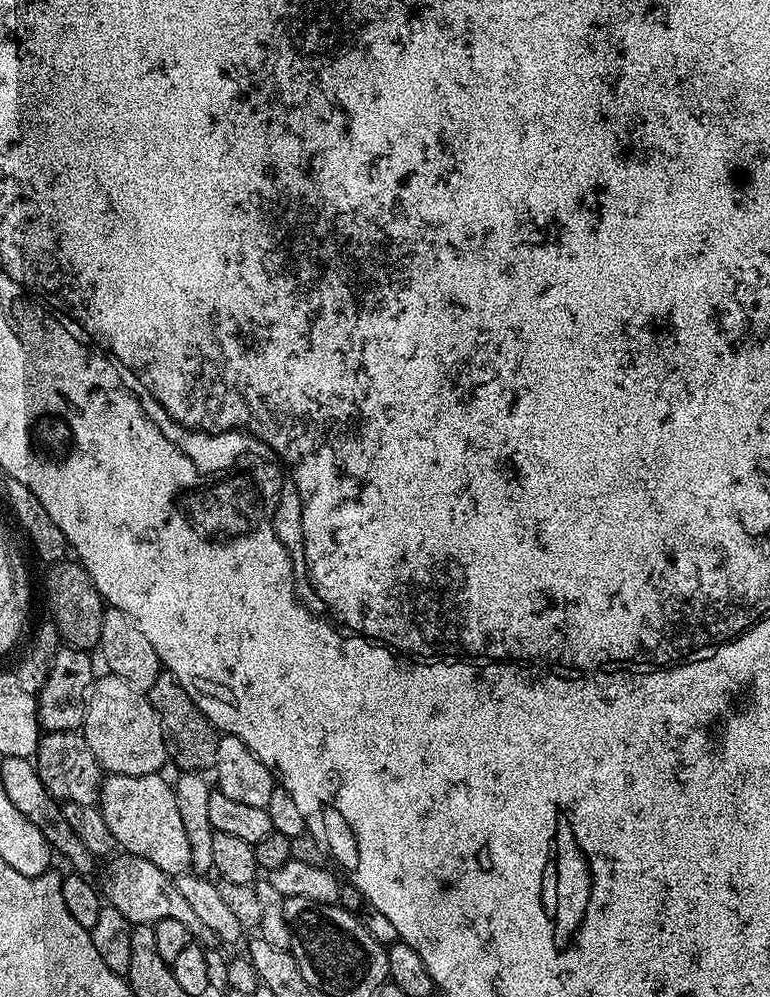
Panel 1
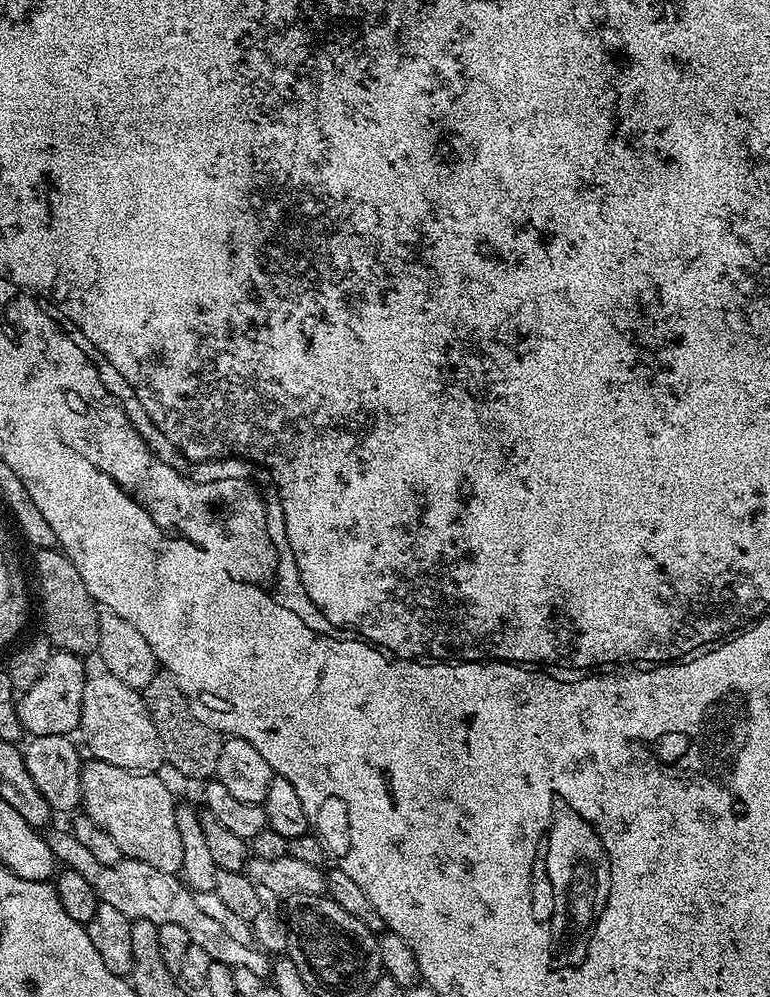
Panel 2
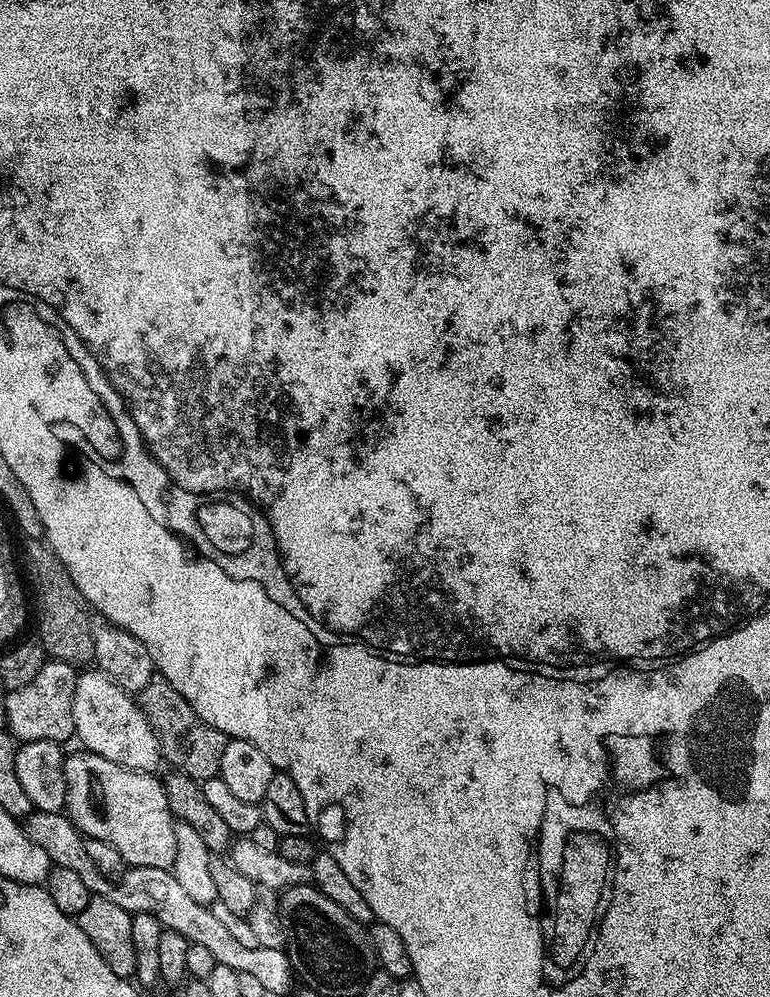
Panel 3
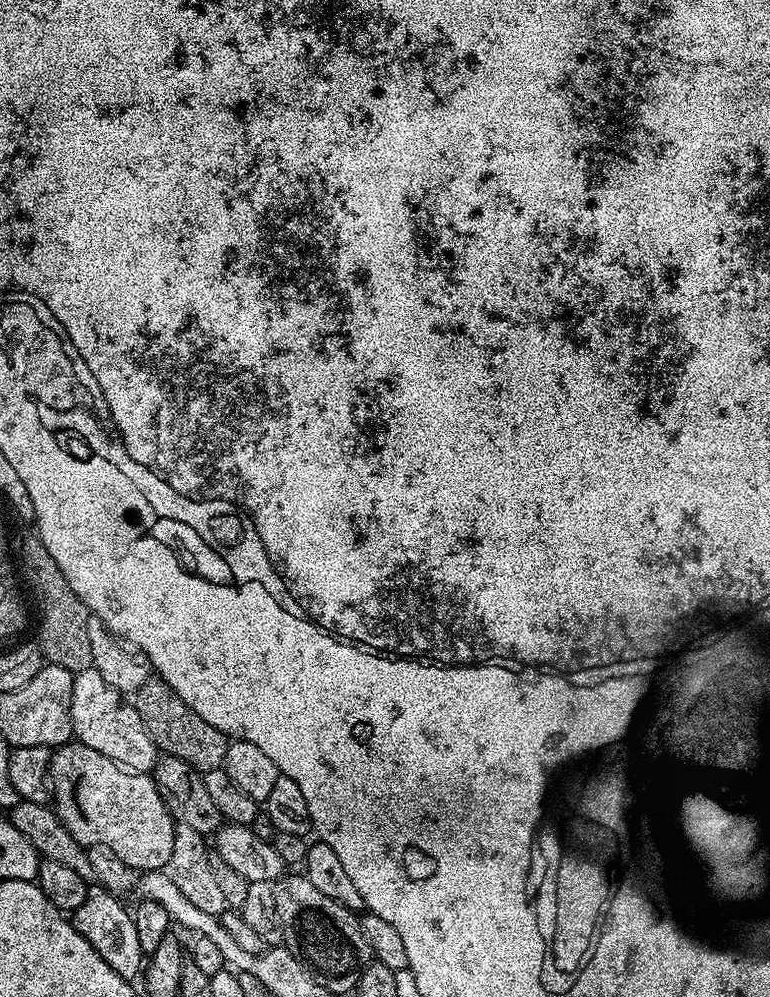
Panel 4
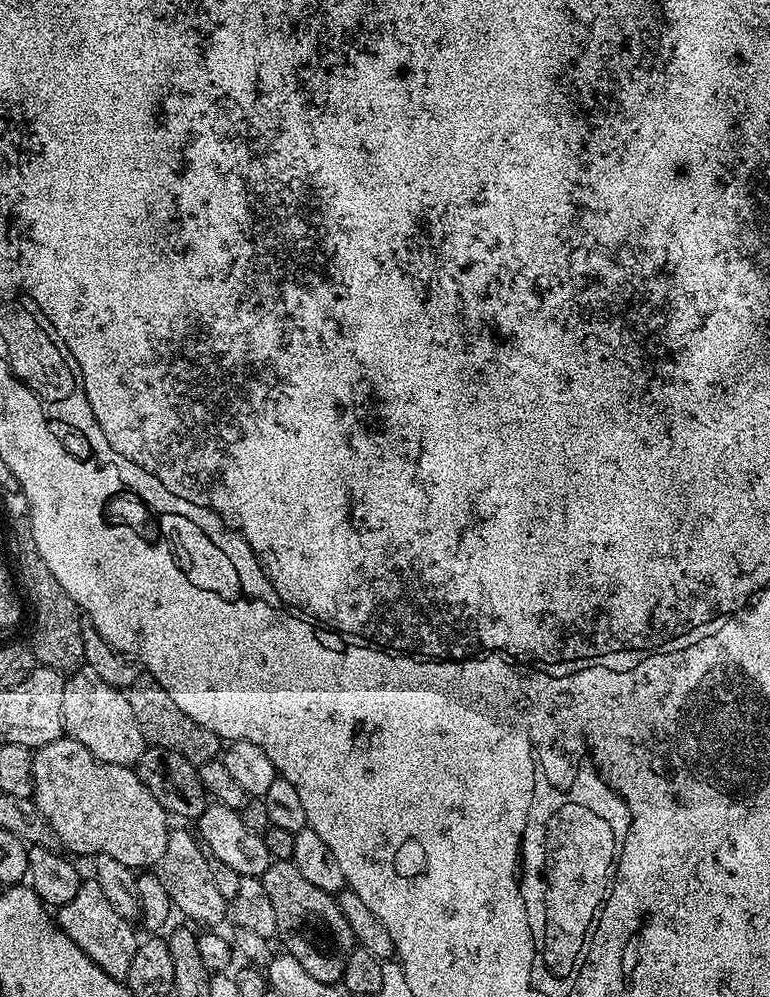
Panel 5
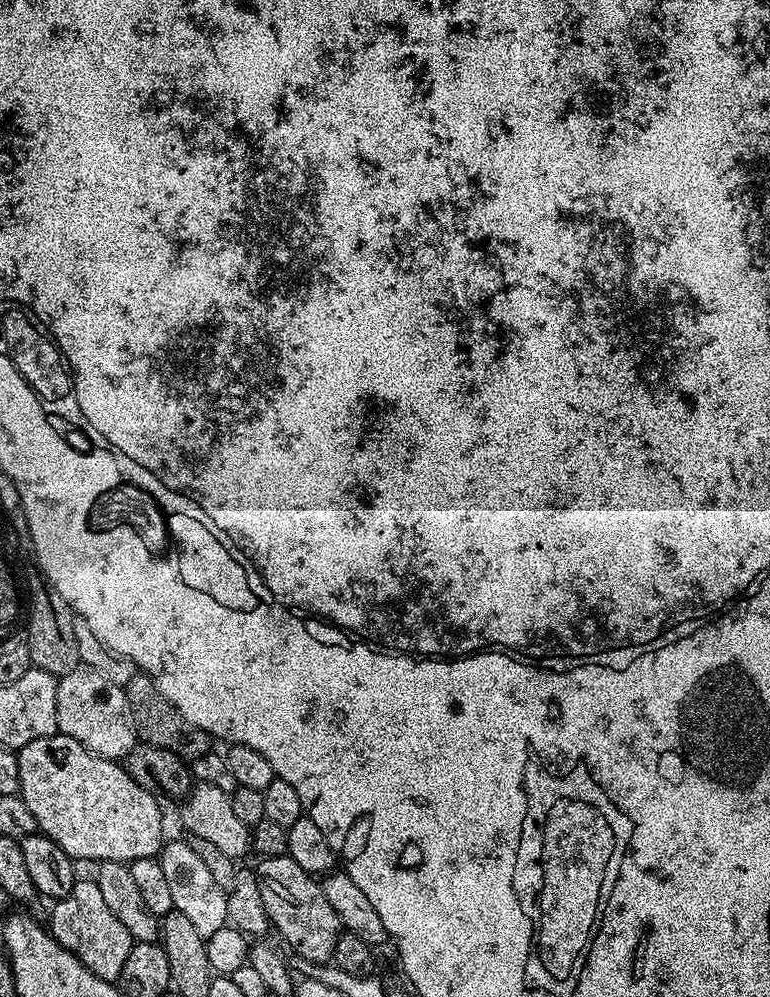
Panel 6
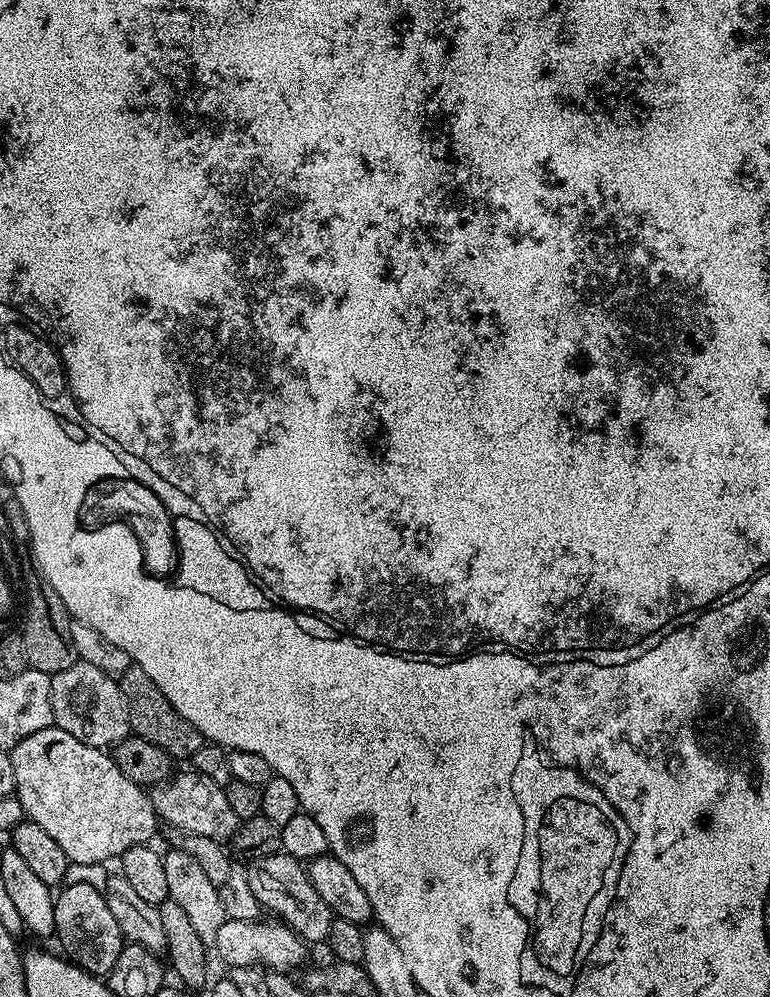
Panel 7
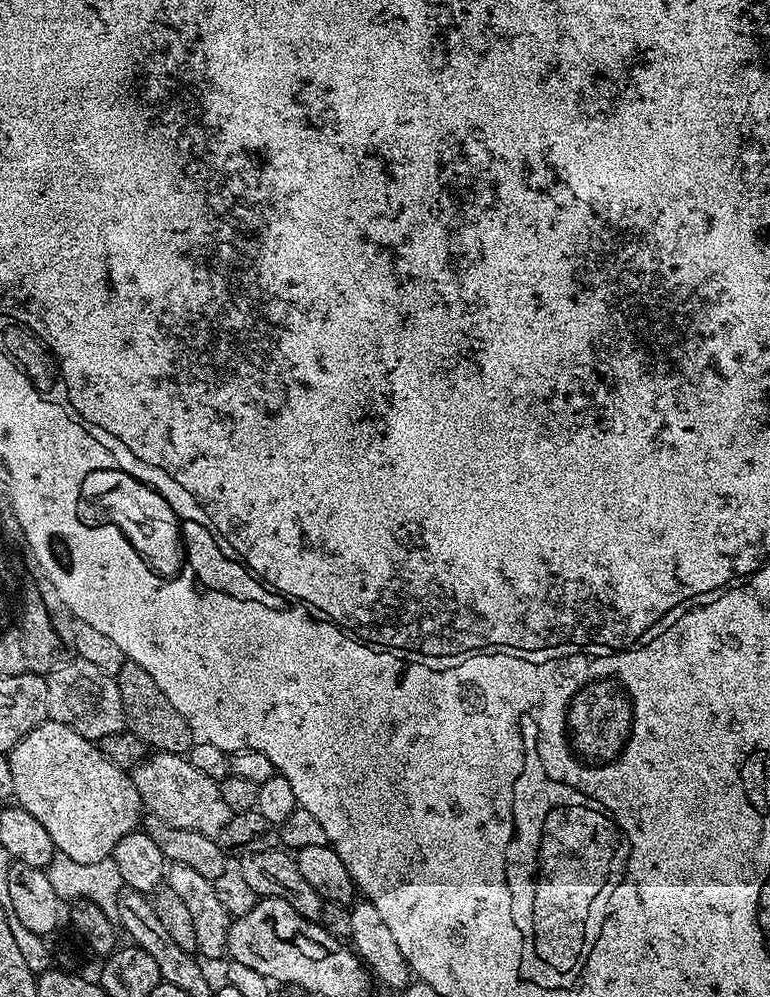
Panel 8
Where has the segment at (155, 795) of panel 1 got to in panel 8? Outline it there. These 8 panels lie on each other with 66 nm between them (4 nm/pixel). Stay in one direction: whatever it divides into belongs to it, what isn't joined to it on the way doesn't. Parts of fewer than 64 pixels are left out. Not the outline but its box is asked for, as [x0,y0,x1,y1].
[7,720,142,862]

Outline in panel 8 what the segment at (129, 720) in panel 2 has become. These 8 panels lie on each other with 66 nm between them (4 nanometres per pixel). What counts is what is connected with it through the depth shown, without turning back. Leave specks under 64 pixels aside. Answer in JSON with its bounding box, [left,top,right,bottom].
[46,658,125,742]

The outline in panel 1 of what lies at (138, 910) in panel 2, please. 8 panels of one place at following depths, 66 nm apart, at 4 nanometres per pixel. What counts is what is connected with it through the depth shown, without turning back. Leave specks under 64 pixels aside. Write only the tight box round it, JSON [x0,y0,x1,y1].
[102,854,213,941]

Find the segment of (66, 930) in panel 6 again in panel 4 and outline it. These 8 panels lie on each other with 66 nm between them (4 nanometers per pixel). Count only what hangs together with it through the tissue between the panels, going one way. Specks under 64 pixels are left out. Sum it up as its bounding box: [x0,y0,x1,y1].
[72,885,144,981]

